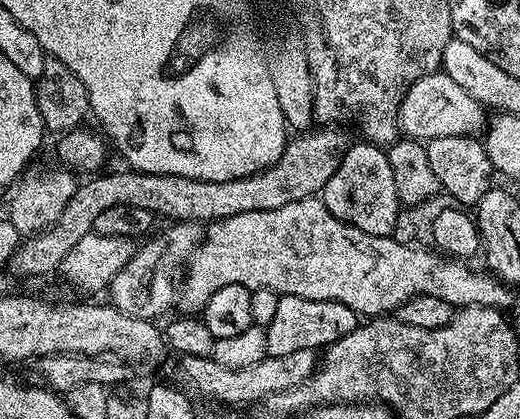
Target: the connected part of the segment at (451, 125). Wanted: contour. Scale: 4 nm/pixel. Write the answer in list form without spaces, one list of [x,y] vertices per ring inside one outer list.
[[[442,71],[430,73],[413,83],[399,108],[400,130],[408,138],[424,143],[445,135],[473,137],[482,134],[488,121],[484,106],[473,99],[465,87],[457,87],[457,83],[453,83],[453,79],[449,79],[449,75]]]

